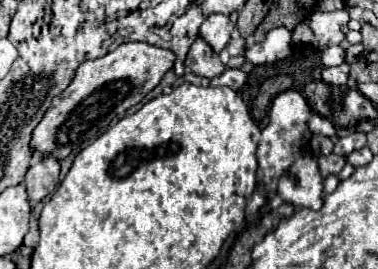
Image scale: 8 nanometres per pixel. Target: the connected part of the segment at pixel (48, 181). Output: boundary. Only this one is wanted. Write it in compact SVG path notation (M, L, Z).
M43 156L39 160L33 160L25 176L25 186L27 186L31 204L37 204L39 200L55 192L59 182L59 170L61 170L61 164L55 156Z

